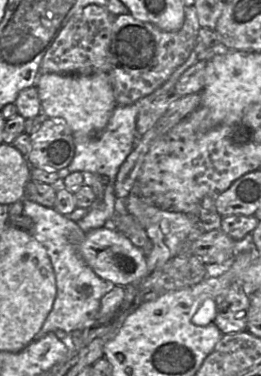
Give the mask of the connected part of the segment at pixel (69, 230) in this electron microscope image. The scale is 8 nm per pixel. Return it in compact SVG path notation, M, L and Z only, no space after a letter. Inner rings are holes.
M23 198L22 215L29 216L33 220L33 227L27 232L47 250L55 272L57 286L53 307L34 340L57 329L68 334L74 330L83 330L88 321L96 318L101 298L115 285L99 277L79 253L79 244L84 240L85 233L76 222L84 217L88 210L89 208L77 206L69 215L63 215L54 207L45 207L29 198Z

